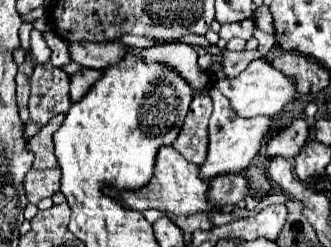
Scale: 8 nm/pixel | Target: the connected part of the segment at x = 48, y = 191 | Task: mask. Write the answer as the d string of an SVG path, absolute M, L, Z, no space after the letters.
M59 168L51 170L29 170L23 180L25 196L31 204L39 204L39 200L53 196L59 192Z

